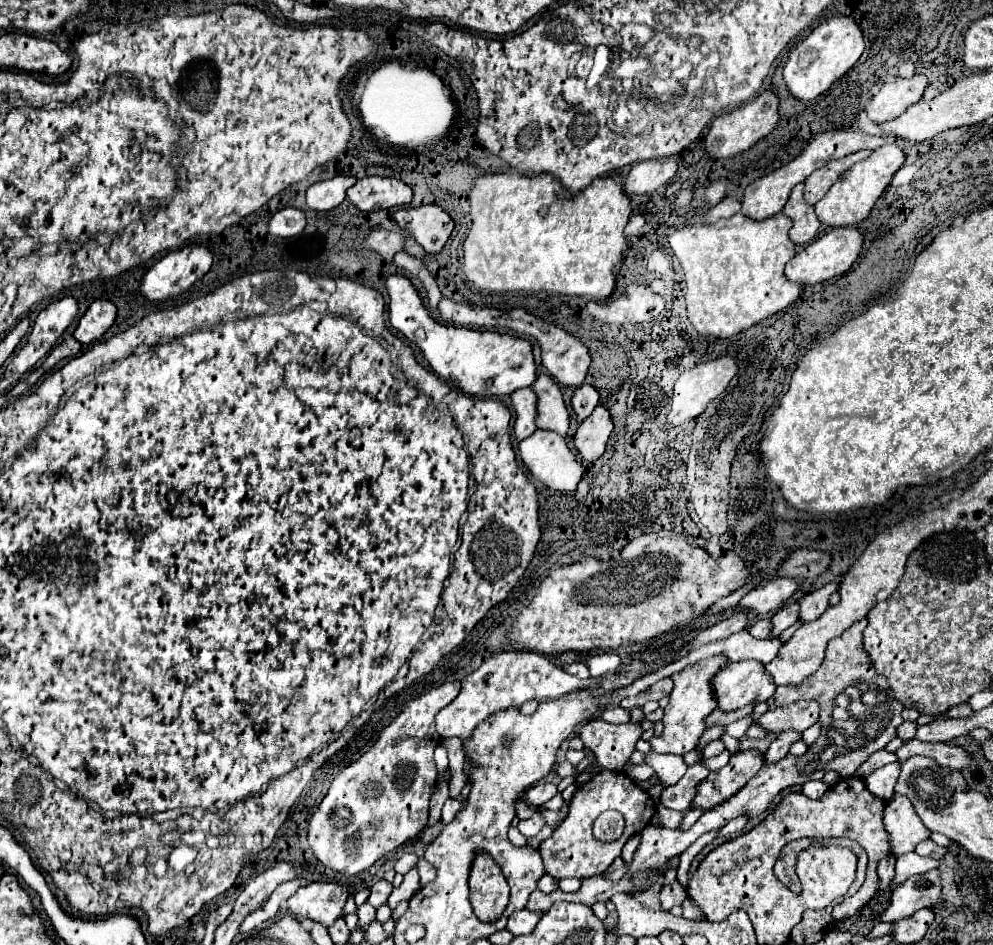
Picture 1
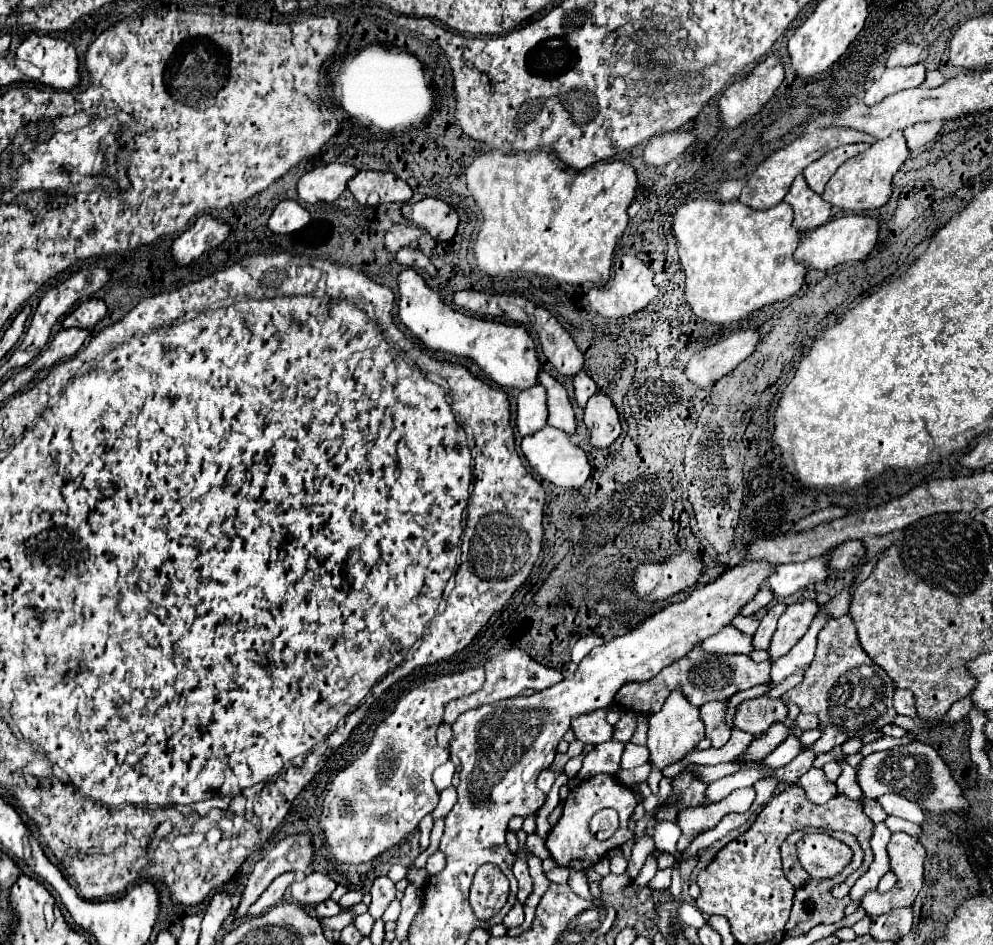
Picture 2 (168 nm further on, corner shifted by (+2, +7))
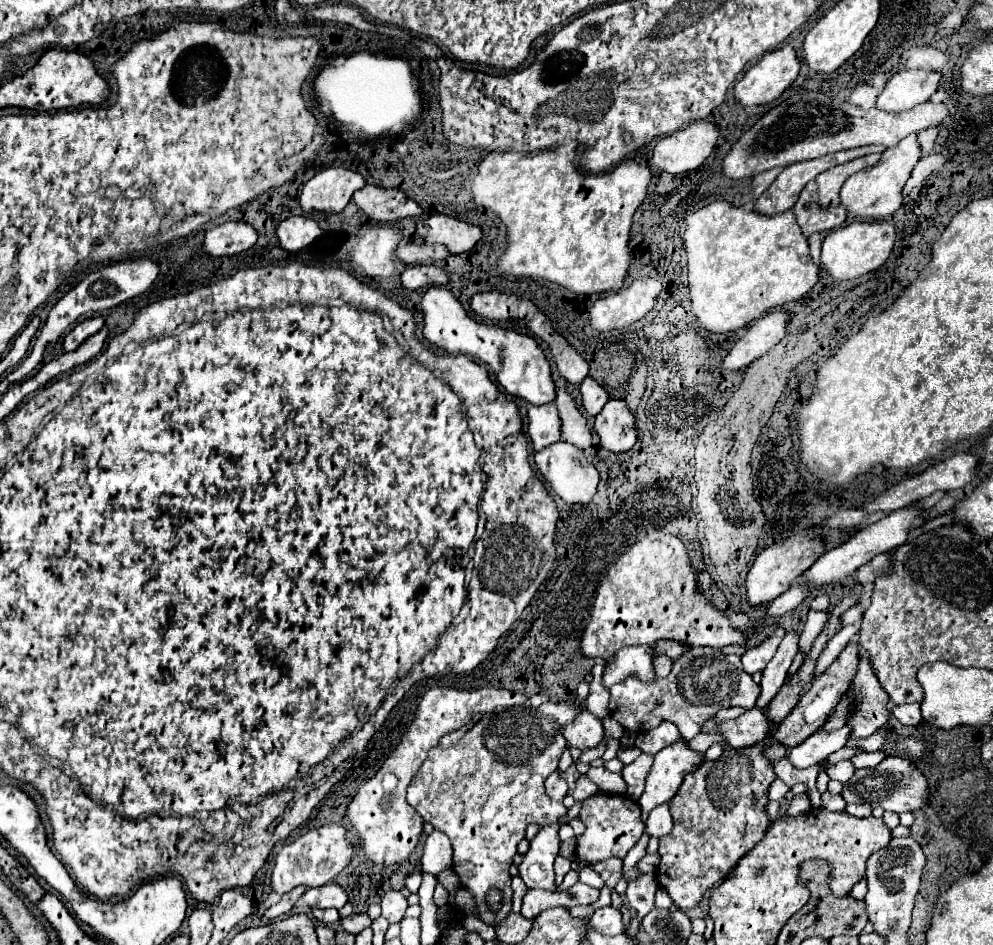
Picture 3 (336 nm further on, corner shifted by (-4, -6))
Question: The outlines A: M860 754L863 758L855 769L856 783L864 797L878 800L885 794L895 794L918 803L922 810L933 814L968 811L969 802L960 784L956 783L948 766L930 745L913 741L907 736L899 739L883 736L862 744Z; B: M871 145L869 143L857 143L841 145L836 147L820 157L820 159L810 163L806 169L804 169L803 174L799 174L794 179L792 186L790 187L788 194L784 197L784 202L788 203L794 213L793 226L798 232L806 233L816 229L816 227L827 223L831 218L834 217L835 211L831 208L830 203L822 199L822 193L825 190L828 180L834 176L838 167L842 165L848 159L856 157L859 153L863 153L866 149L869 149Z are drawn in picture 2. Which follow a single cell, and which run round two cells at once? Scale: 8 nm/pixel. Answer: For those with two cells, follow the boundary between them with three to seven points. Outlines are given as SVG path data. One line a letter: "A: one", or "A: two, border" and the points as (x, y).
A: two, border (912, 741), (889, 749), (874, 751), (863, 756)
B: two, border (803, 174), (805, 182), (821, 195)

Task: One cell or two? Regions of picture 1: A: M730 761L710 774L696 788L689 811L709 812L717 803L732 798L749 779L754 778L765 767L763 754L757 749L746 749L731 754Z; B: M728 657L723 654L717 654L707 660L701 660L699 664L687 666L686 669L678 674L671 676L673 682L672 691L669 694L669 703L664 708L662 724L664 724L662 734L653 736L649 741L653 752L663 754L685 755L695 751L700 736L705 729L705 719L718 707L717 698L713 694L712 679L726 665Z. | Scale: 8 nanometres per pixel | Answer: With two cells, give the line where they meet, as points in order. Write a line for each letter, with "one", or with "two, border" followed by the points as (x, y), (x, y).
A: one
B: one

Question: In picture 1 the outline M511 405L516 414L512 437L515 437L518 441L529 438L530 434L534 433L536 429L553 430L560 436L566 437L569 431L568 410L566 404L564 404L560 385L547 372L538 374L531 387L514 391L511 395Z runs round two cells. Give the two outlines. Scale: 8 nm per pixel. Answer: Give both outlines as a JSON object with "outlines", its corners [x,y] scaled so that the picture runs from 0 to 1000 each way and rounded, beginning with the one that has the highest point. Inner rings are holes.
{"outlines":[[[[547,394],[541,397],[535,410],[541,419],[541,454],[557,455],[570,462],[573,439],[564,407],[551,394]]],[[[536,410],[524,411],[515,418],[515,429],[518,431],[520,442],[516,462],[522,467],[533,463],[540,456],[539,442],[541,439],[541,419]]]]}

